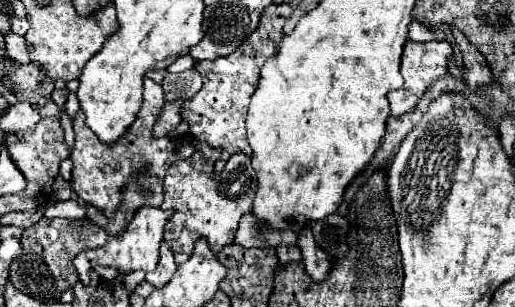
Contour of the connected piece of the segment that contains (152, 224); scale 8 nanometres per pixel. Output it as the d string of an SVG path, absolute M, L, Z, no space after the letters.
M140 207L136 211L134 219L124 229L124 233L120 233L118 237L112 237L100 249L78 253L78 257L74 259L74 267L78 271L80 283L82 285L90 285L90 271L96 265L114 267L120 273L132 273L132 271L146 271L146 273L150 273L150 271L154 271L156 263L158 263L158 249L160 249L160 241L162 241L162 231L164 231L164 225L170 219L170 215L172 215L172 211L162 211L158 207Z

